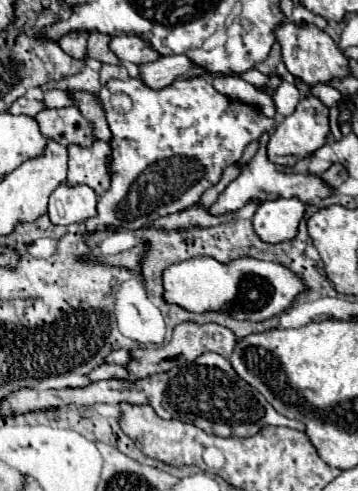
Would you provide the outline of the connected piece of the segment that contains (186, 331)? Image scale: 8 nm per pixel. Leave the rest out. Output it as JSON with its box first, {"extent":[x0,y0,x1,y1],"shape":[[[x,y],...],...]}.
{"extent":[124,323,236,379],"shape":[[[182,323],[182,325],[174,327],[172,339],[166,345],[162,345],[162,347],[138,347],[138,349],[130,351],[130,361],[124,367],[130,375],[130,379],[146,379],[150,375],[170,371],[184,361],[194,361],[196,357],[200,357],[202,353],[208,353],[208,351],[214,351],[214,353],[228,359],[234,351],[234,345],[236,345],[234,333],[222,325],[216,325],[216,323],[206,323],[206,325]]]}

